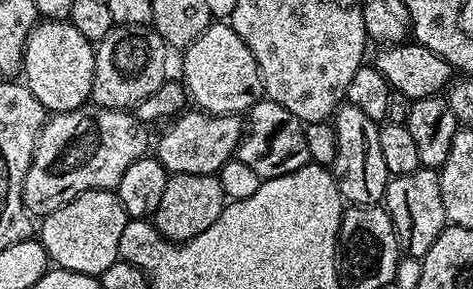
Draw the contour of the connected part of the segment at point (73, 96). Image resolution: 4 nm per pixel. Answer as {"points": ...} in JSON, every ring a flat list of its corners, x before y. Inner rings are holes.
{"points":[[42,20,30,32,24,50,21,75,47,113,71,112,90,100,95,45,76,26,64,20],[26,76,26,77,25,77]]}

